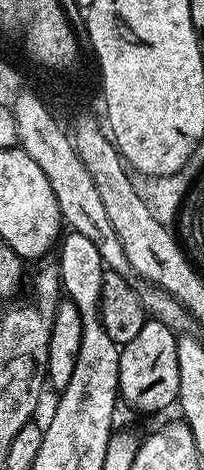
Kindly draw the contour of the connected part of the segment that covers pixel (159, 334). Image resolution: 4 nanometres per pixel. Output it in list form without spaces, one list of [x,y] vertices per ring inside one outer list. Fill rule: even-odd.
[[[147,318],[144,329],[132,337],[122,348],[118,393],[123,404],[135,407],[138,411],[162,411],[174,407],[178,397],[180,373],[176,349],[178,339],[168,325],[158,319]]]

